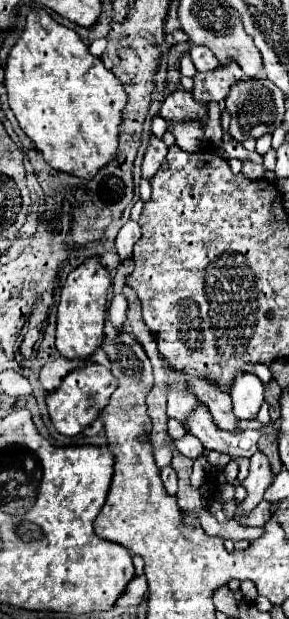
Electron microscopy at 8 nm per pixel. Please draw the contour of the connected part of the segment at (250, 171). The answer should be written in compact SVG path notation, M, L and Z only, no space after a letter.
M250 160L243 161L243 167L241 172L248 179L259 180L263 178L264 171L264 165L257 165Z

